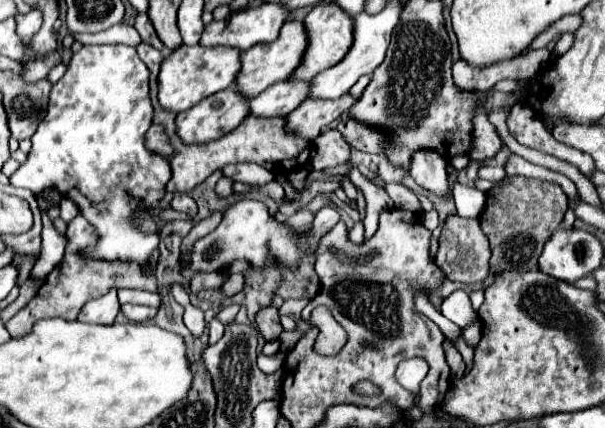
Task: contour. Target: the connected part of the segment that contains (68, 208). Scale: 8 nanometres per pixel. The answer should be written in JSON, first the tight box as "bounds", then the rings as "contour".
{"bounds":[59,199,79,223],"contour":[[[61,199],[59,207],[61,207],[61,217],[63,217],[65,223],[69,223],[73,217],[79,215],[79,211],[77,211],[77,203],[73,203],[71,199]]]}

